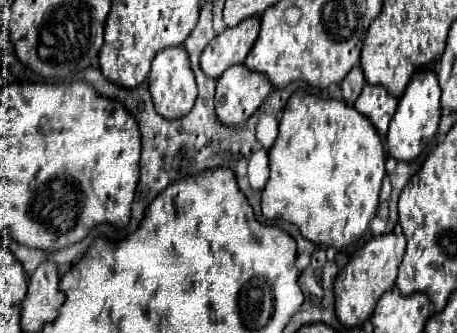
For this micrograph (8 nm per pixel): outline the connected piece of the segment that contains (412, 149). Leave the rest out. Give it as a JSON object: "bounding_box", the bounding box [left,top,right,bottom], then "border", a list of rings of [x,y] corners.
{"bounding_box":[388,69,440,161],"border":[[[422,69],[414,73],[410,79],[410,85],[406,87],[406,93],[398,101],[398,113],[394,113],[394,121],[390,121],[388,129],[388,153],[398,161],[412,161],[416,159],[430,139],[436,135],[440,123],[440,85],[438,77],[430,69]]]}

